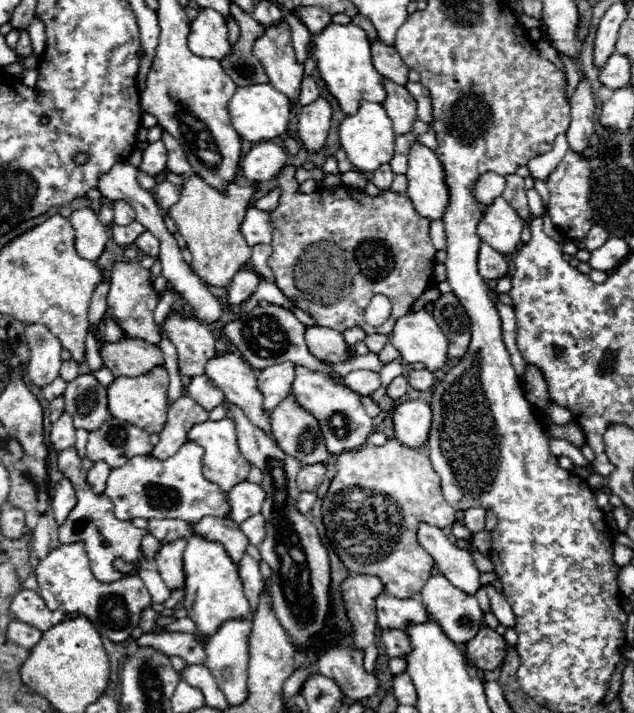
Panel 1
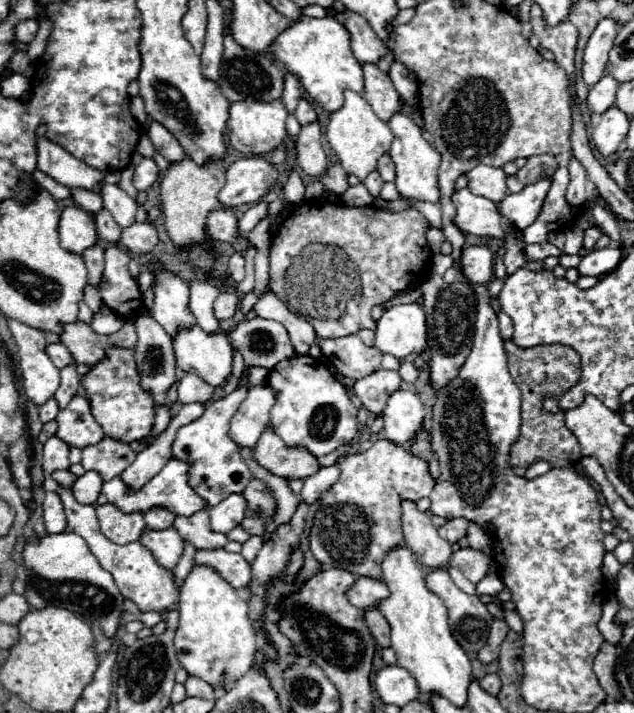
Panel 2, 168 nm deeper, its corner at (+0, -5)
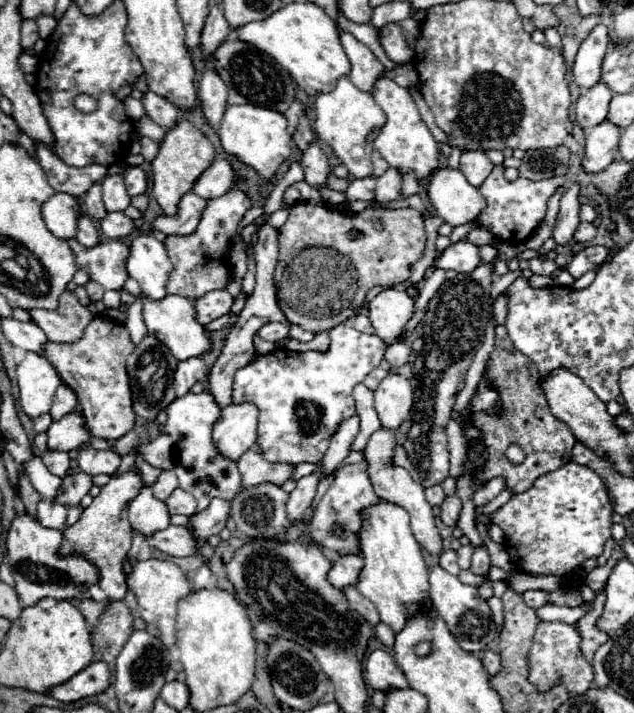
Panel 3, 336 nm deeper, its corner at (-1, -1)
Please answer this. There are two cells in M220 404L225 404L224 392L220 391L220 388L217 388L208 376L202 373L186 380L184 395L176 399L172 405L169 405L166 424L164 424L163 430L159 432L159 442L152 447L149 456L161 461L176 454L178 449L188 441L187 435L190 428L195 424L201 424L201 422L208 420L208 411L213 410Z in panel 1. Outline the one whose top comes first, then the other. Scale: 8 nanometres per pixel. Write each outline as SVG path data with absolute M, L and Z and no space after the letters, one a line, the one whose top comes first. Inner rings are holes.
M203 373L186 380L184 394L207 411L225 404L224 392L220 391L220 388L217 388L216 384Z
M182 395L169 405L166 424L159 432L159 442L152 447L149 456L166 460L178 452L188 441L188 432L195 424L208 420L208 411L187 395Z

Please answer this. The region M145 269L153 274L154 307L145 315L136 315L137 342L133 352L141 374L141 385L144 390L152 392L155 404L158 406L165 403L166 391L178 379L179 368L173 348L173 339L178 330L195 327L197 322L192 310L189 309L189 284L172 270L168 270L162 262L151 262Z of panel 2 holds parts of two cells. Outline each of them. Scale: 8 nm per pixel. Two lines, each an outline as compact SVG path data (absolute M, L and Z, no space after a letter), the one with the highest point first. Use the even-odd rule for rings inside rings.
M151 262L146 271L153 274L154 280L154 307L152 313L154 319L164 328L165 333L173 340L180 329L190 329L197 325L196 318L189 309L190 288L181 277L178 277L172 270L168 270L162 262Z
M152 311L145 315L136 315L135 329L137 333L135 355L138 370L141 374L141 385L144 390L152 392L155 398L155 404L165 403L165 393L178 379L178 370L176 355L173 348L173 340L165 333L164 328L154 319Z

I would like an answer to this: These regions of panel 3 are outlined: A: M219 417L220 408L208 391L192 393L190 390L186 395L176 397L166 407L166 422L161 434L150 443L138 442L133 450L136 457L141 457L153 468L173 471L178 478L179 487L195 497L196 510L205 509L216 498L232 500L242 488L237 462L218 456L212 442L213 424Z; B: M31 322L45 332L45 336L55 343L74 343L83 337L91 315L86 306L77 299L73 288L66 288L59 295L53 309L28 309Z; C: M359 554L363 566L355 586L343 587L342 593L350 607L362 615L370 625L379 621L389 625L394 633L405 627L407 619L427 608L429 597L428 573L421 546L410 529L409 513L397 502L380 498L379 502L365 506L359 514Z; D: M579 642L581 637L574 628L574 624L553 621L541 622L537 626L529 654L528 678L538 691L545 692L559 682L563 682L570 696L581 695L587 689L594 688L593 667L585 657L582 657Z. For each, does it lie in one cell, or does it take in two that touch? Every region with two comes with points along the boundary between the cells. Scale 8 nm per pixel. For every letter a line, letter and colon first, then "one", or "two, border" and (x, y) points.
A: one
B: one
C: two, border (356, 586), (374, 605), (380, 620)
D: one

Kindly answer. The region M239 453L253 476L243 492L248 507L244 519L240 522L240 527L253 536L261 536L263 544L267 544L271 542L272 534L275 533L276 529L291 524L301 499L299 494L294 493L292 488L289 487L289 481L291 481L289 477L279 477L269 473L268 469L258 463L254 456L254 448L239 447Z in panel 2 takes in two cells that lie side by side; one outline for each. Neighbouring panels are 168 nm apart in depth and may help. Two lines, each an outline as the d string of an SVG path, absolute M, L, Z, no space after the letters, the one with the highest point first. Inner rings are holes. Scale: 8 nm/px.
M239 447L239 453L243 457L243 461L248 465L250 474L252 474L253 478L260 479L267 485L267 490L269 490L274 500L275 510L273 510L272 514L269 514L265 522L264 532L261 534L263 544L267 544L271 542L272 534L275 533L276 529L291 524L301 499L299 494L294 493L292 488L289 487L289 481L291 481L289 477L279 477L269 473L268 469L258 463L254 456L254 448Z
M255 478L249 481L243 495L248 507L244 519L240 522L240 527L253 536L261 536L269 514L275 510L272 495L267 490L267 485Z

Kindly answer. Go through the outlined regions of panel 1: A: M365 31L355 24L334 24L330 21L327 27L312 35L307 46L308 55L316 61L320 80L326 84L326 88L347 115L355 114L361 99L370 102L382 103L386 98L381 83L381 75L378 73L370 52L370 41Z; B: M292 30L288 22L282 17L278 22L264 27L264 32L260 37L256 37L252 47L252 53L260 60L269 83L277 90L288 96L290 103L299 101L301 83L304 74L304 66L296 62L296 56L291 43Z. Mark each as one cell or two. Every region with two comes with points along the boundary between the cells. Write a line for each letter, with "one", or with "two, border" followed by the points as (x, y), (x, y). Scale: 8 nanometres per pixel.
A: one
B: one

